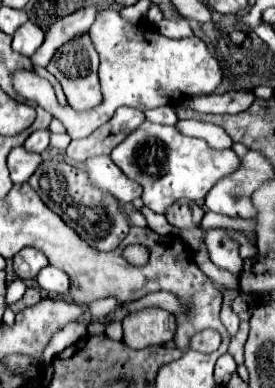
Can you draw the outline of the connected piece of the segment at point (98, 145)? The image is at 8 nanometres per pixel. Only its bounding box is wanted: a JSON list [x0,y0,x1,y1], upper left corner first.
[66,108,146,162]

